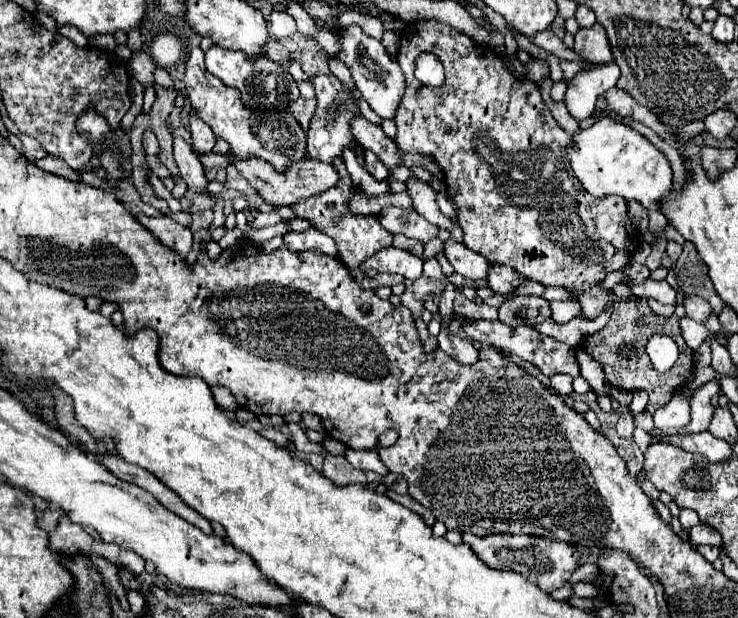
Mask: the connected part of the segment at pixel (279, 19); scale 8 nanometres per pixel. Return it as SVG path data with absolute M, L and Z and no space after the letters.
M272 12L270 14L270 34L280 40L280 38L286 38L290 34L296 32L296 22L290 14L286 12Z

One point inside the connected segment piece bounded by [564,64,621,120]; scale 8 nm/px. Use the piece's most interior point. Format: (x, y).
(583, 91)

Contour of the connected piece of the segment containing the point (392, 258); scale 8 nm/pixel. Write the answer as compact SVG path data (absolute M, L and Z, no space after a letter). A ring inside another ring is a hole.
M384 248L370 260L366 260L360 270L374 268L378 272L396 272L402 274L406 280L416 280L422 274L422 260L410 252L398 248Z

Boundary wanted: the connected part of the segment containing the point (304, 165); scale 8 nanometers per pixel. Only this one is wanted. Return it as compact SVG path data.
M256 158L234 160L234 166L244 174L244 178L260 192L260 196L270 206L290 206L290 204L296 204L298 200L318 196L320 192L326 192L328 188L334 188L338 184L336 168L332 168L332 164L324 164L324 162L318 162L312 158L292 164L292 168L288 168L288 172L284 172L284 174L276 172L268 162L256 160Z

